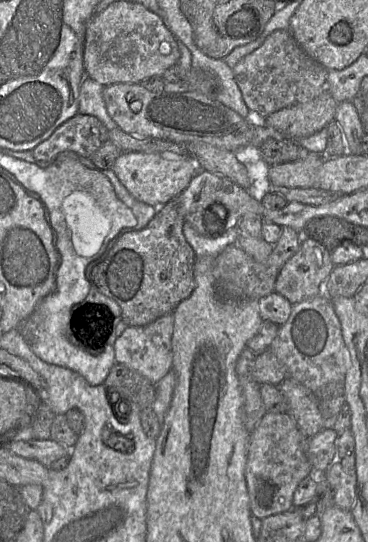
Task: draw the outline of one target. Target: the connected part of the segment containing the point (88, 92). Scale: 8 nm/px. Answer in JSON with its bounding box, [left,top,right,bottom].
[78,79,118,131]

